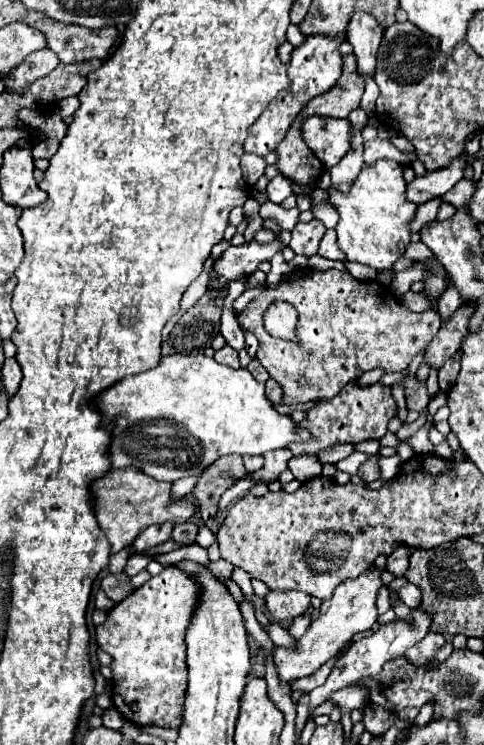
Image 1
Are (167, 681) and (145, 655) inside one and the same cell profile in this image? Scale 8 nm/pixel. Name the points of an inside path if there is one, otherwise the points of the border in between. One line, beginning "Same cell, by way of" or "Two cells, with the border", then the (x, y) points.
Same cell, by way of (157, 672)

